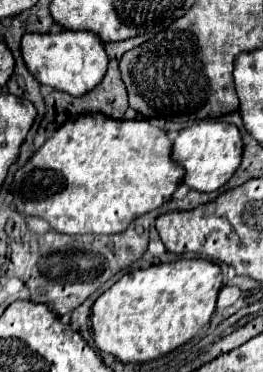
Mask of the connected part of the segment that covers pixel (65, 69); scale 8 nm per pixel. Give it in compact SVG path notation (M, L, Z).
M60 31L60 33L26 33L22 37L22 57L28 71L42 83L68 95L82 97L100 85L108 69L108 57L102 39L86 31Z

